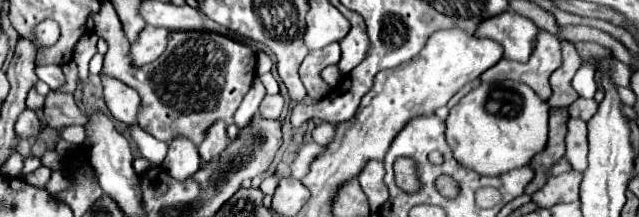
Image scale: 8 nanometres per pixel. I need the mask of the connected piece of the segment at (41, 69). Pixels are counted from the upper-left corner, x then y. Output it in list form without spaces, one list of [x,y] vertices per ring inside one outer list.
[[[49,64],[49,66],[37,66],[37,78],[45,80],[51,90],[56,90],[65,84],[65,76],[62,68],[57,65]]]

